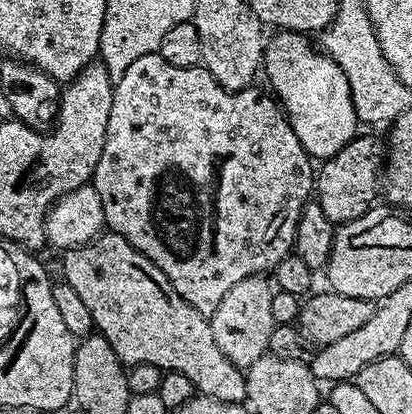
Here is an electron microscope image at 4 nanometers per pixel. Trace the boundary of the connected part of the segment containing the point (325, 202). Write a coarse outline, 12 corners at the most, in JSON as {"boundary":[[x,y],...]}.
{"boundary":[[353,137],[315,174],[315,201],[344,224],[379,198],[383,146]]}

